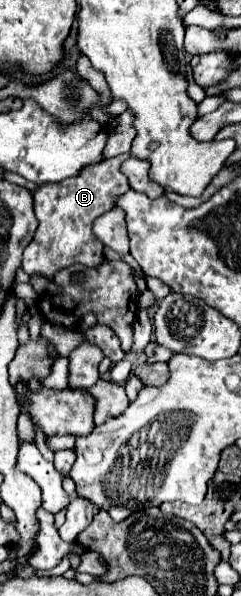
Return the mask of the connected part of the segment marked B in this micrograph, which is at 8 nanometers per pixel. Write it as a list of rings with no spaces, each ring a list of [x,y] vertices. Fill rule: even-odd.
[[[130,153],[118,155],[114,159],[104,159],[98,165],[90,165],[90,169],[82,169],[78,177],[68,177],[58,183],[44,183],[34,193],[34,213],[38,219],[38,229],[34,239],[24,249],[22,269],[28,275],[40,273],[48,279],[62,267],[82,263],[96,267],[102,263],[102,243],[92,233],[92,223],[102,213],[114,207],[114,199],[128,189],[128,179],[120,173],[120,165],[128,159]]]

